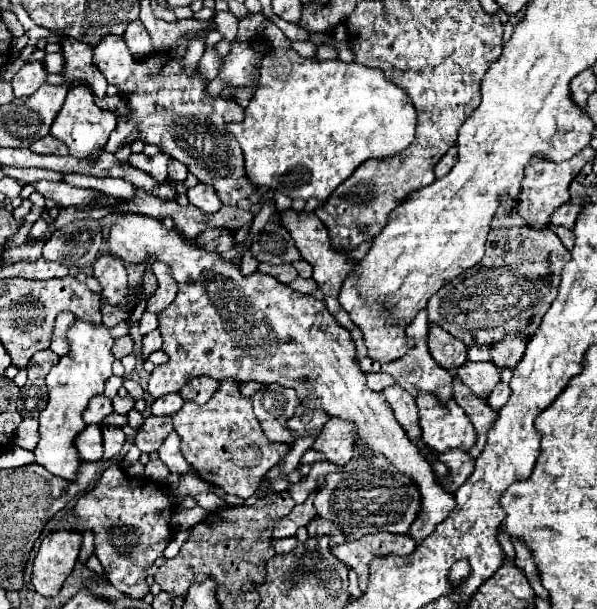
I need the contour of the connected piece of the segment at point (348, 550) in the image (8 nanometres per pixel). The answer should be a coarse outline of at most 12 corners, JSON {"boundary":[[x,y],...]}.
{"boundary":[[380,532],[334,546],[332,554],[356,570],[368,586],[376,556],[408,556],[416,542],[406,534]]}

